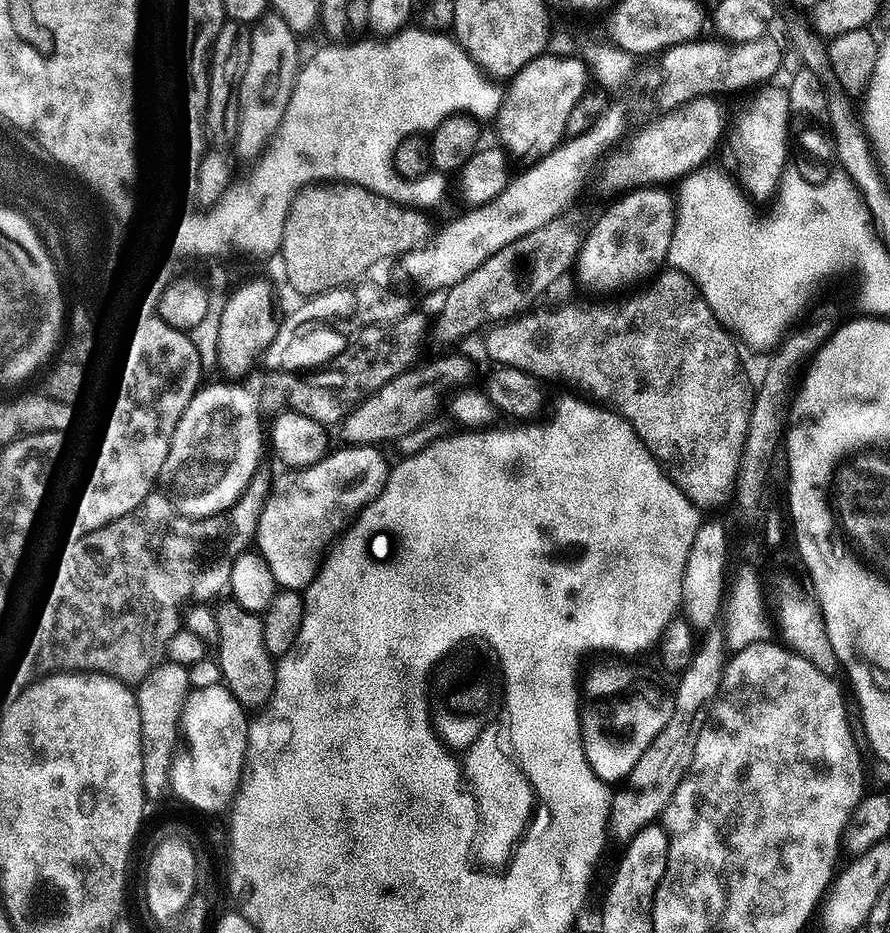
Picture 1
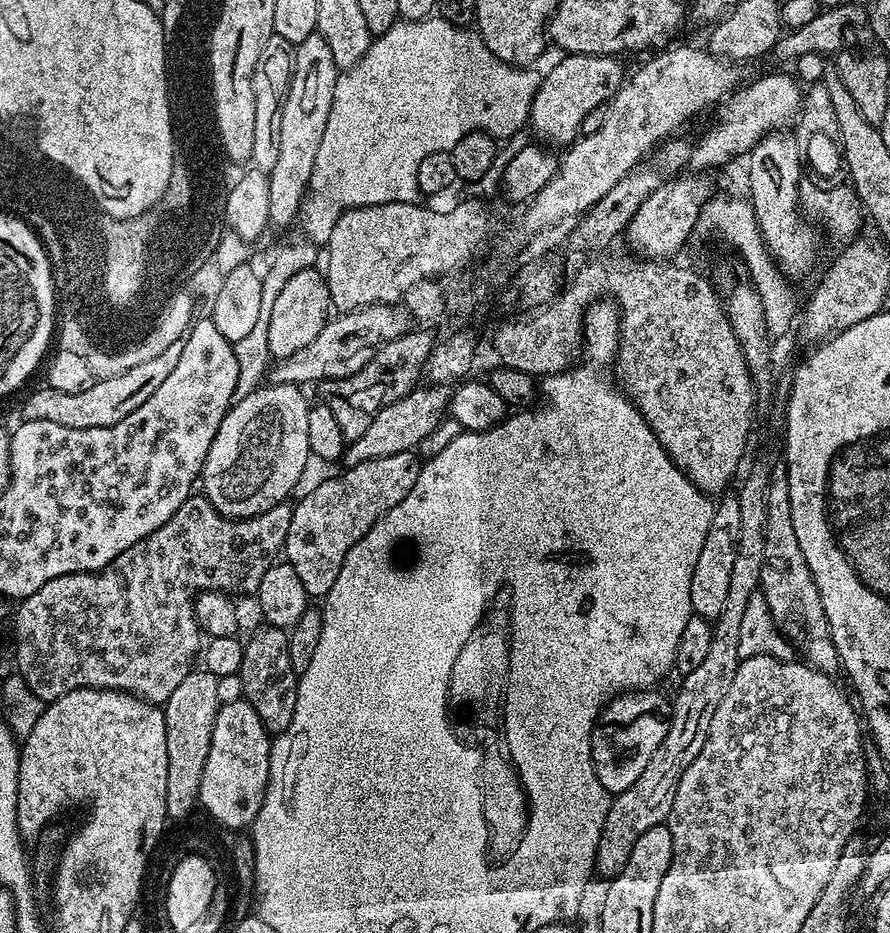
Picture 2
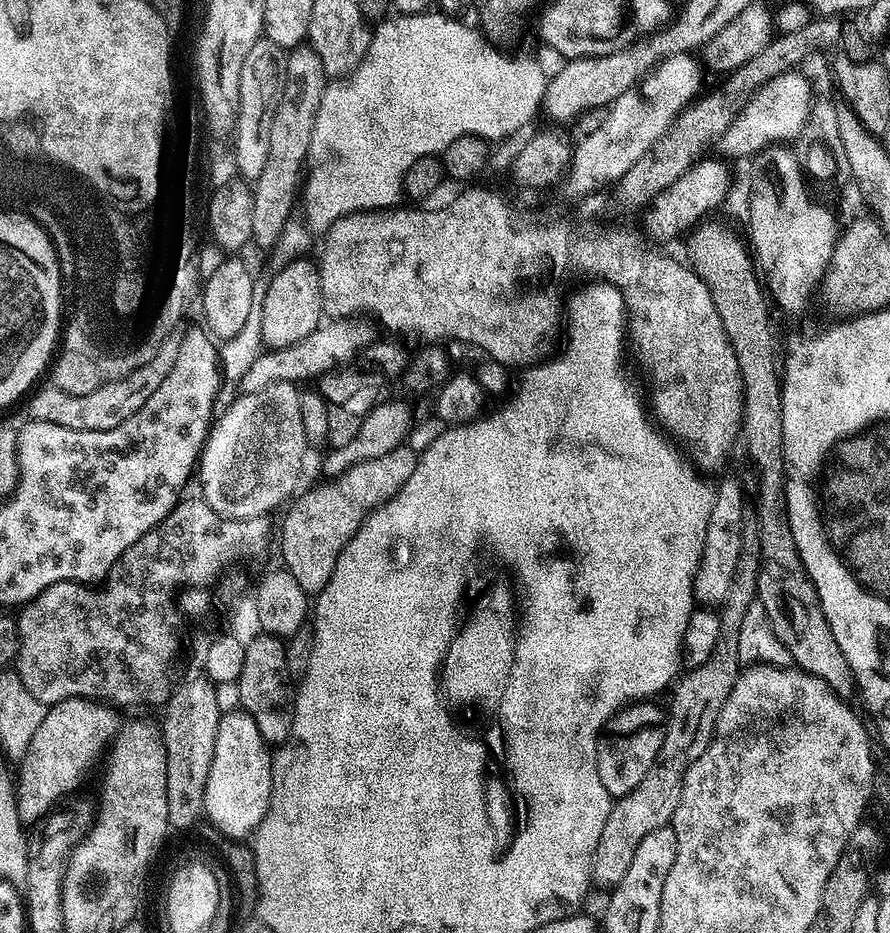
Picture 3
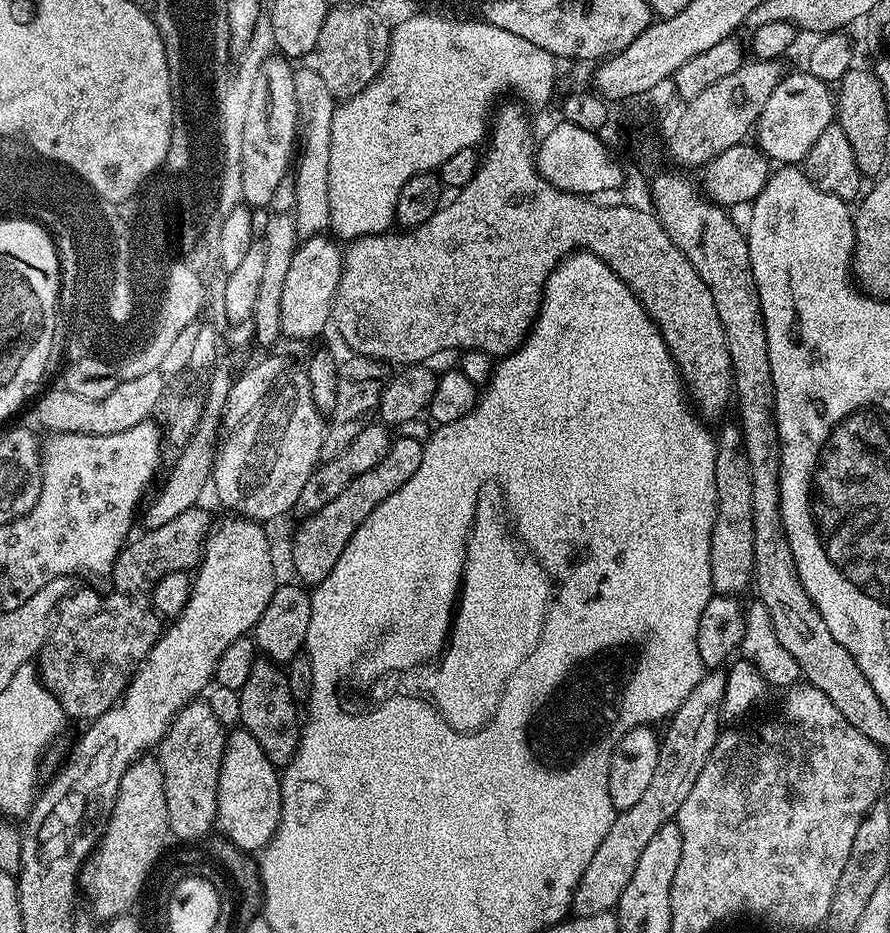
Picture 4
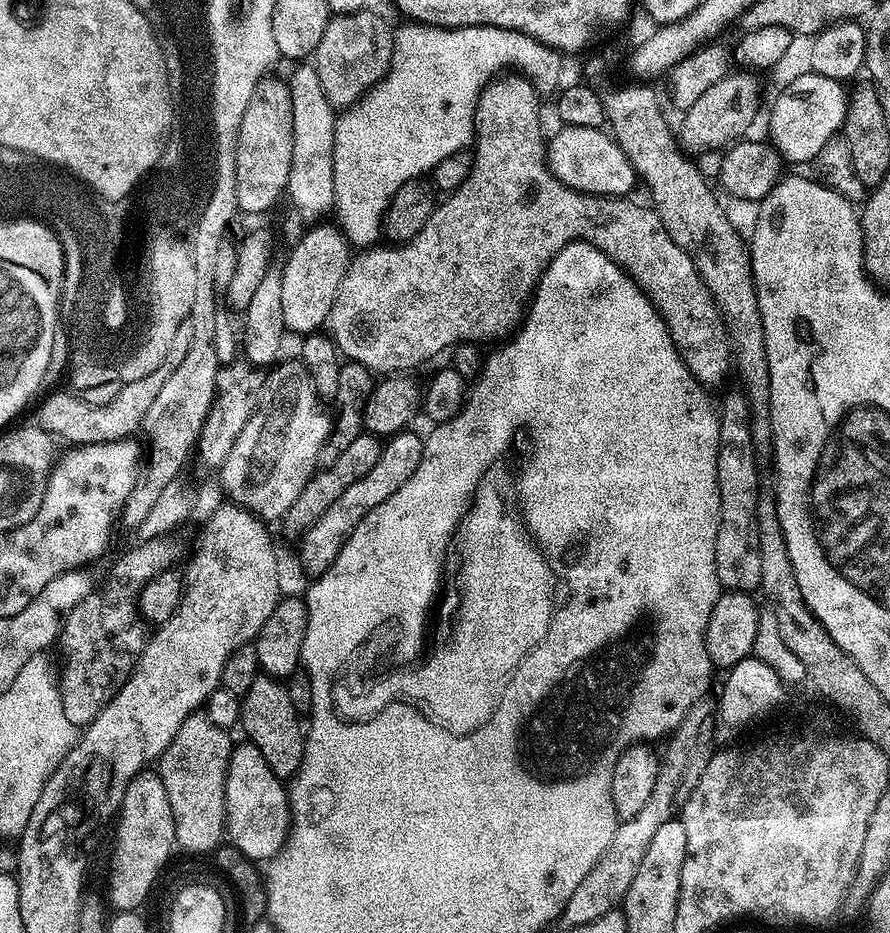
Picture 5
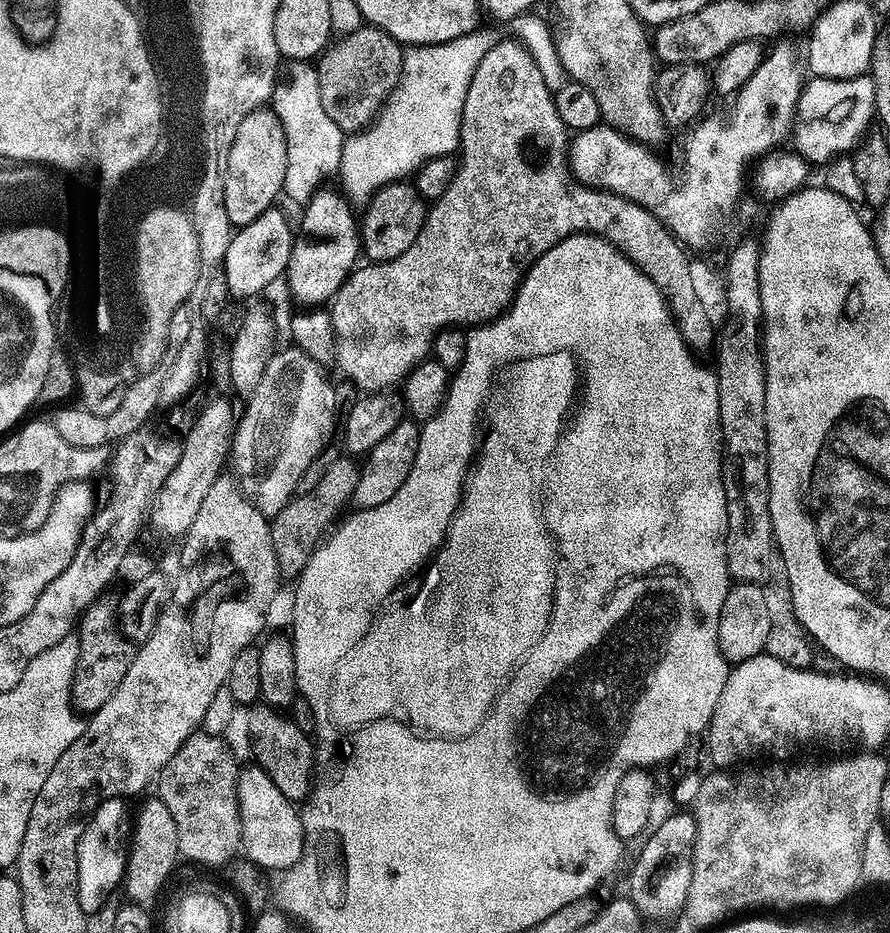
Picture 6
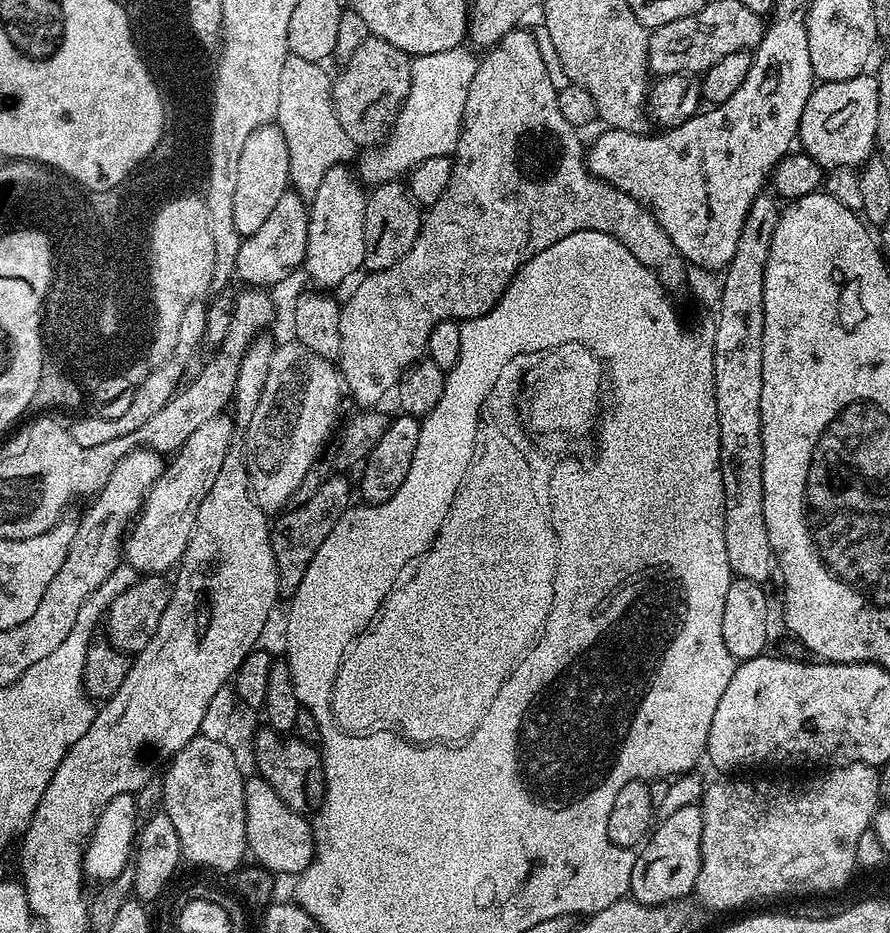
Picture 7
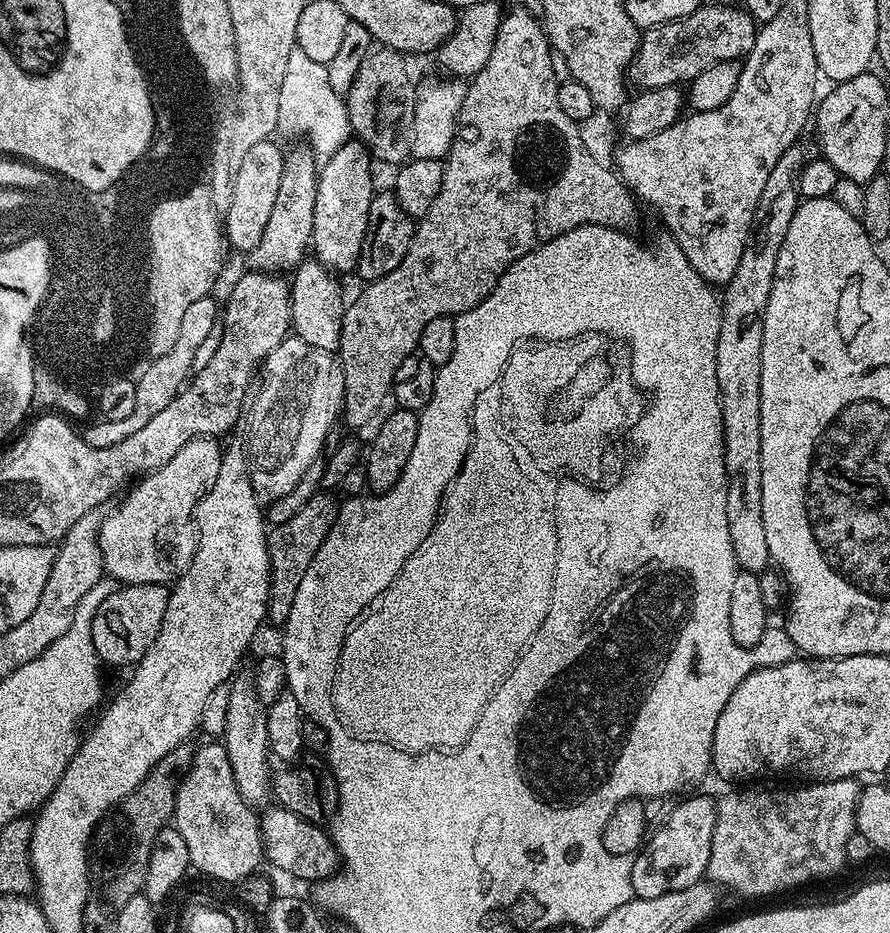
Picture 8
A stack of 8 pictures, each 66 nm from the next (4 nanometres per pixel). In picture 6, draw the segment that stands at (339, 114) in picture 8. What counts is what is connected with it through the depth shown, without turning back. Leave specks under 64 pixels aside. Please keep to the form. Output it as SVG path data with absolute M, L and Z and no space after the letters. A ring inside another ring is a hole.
M293 61L290 65L290 76L284 83L281 81L273 88L272 108L283 122L284 133L287 135L287 172L284 179L284 192L290 199L305 205L319 191L324 180L339 171L345 133L328 113L322 104L320 79L315 67L305 61Z

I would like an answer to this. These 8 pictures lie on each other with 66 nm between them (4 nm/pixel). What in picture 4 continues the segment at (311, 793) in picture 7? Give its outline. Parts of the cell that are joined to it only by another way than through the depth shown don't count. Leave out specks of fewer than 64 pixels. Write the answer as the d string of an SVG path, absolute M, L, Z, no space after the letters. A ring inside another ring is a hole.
M257 659L246 684L239 690L242 702L240 724L243 731L251 734L252 743L258 749L259 755L267 758L271 767L283 770L296 757L300 745L302 720L301 717L296 717L296 700L292 697L292 688L288 685L283 670L268 660L271 659Z

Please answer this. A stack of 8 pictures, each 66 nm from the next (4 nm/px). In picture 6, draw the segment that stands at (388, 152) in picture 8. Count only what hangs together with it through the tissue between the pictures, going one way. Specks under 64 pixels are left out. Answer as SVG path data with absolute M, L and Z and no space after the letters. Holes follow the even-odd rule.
M373 26L354 28L341 36L344 37L340 41L337 39L324 49L315 69L326 113L343 133L355 134L365 129L360 124L360 116L364 116L367 125L371 124L378 115L372 108L379 113L388 95L396 89L402 74L405 49L390 34Z

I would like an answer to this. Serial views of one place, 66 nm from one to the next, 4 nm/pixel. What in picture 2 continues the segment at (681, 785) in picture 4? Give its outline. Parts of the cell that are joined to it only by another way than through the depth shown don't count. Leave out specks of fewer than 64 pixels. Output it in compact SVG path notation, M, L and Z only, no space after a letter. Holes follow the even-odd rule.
M725 610L720 613L719 619L714 624L709 652L687 669L688 677L681 682L680 693L677 694L676 700L674 696L674 703L670 708L670 719L659 737L659 739L661 738L660 745L653 750L652 757L645 764L642 764L638 778L634 781L634 786L617 792L611 797L608 813L602 826L602 834L598 838L594 865L595 871L599 875L601 872L604 878L611 878L619 874L622 866L626 866L626 862L630 858L630 850L634 850L634 842L638 842L638 838L642 838L642 834L646 834L646 830L650 830L650 826L658 826L667 821L670 810L674 806L674 794L678 790L678 782L682 778L686 766L690 766L690 762L694 762L694 758L698 758L698 750L704 745L704 737L706 729L710 726L710 718L714 714L718 702L722 702L722 694L727 690L730 678L740 660L738 652L739 640L736 636L730 637L729 640L725 624L725 622L739 623L740 615L741 613L736 610L734 613L731 610Z

